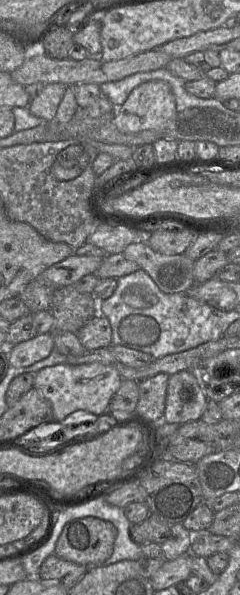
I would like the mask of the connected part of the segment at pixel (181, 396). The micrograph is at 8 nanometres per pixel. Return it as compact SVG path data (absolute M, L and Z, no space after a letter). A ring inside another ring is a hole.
M183 370L169 377L164 420L184 424L201 419L207 397L191 371Z

